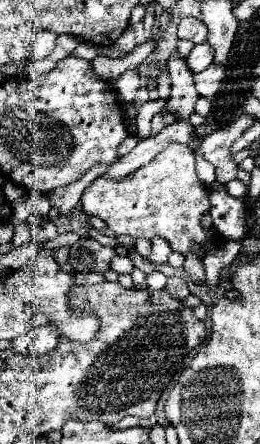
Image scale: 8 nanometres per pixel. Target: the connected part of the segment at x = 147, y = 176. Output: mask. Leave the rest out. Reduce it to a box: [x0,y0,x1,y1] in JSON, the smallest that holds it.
[82,143,216,259]

